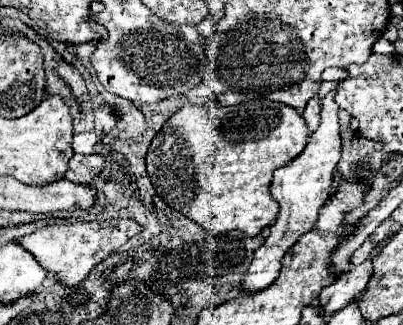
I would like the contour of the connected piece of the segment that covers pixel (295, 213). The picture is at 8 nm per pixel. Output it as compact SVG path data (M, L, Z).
M336 88L330 90L324 100L322 100L322 122L318 130L310 136L306 148L288 164L278 168L274 172L274 180L270 186L270 196L280 204L280 212L276 222L270 226L270 234L262 248L256 250L254 260L248 268L248 274L242 280L242 288L246 292L258 292L268 288L280 274L282 270L282 258L284 254L298 242L300 236L308 234L316 220L318 220L318 210L326 202L326 198L332 192L332 172L340 160L340 122L338 122L338 112L340 106L334 102Z

